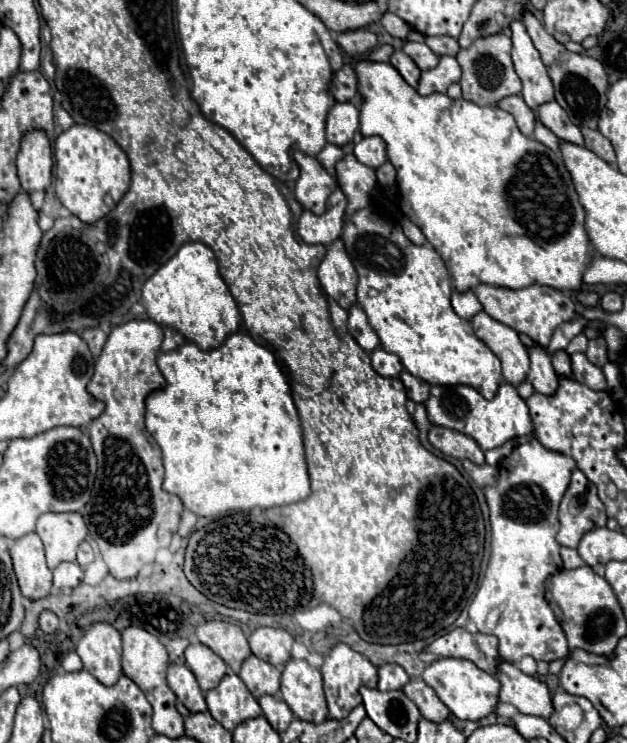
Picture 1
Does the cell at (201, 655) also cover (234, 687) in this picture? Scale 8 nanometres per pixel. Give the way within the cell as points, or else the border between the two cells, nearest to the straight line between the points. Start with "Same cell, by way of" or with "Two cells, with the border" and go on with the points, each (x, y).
Two cells, with the border (205, 693), (208, 690), (212, 690), (212, 688), (216, 688), (230, 670)

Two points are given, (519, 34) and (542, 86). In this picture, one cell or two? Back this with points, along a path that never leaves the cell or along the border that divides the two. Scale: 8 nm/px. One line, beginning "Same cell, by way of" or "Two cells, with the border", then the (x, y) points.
Same cell, by way of (537, 73)

